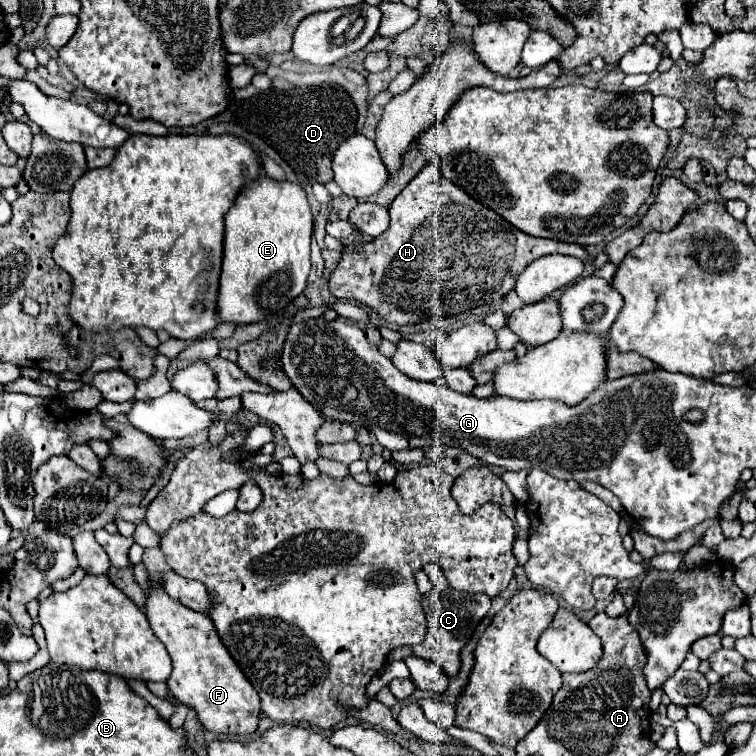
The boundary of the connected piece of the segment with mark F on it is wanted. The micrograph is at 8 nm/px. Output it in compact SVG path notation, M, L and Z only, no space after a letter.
M154 584L146 602L146 616L154 634L166 646L174 668L168 678L168 688L182 704L194 708L198 722L216 734L254 734L258 728L260 696L240 672L222 640L216 634L212 620L206 614L194 612L170 598L162 584Z

